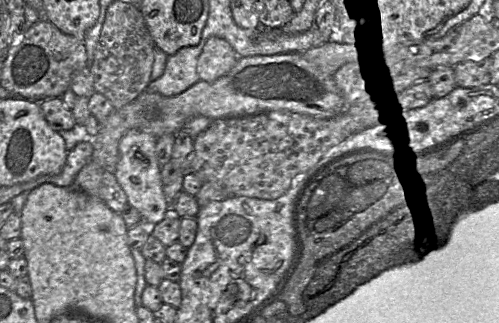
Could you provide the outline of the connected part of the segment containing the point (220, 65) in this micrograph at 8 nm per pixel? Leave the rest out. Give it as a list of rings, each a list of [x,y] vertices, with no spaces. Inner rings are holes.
[[[210,37],[197,61],[199,80],[216,81],[226,75],[239,58],[227,41],[218,37]]]

